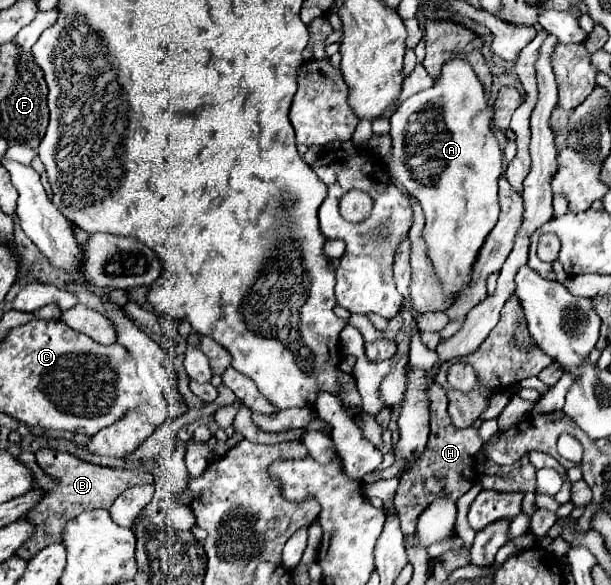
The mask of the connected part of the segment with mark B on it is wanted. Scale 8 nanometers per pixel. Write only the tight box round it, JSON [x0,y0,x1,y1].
[16,447,154,559]

